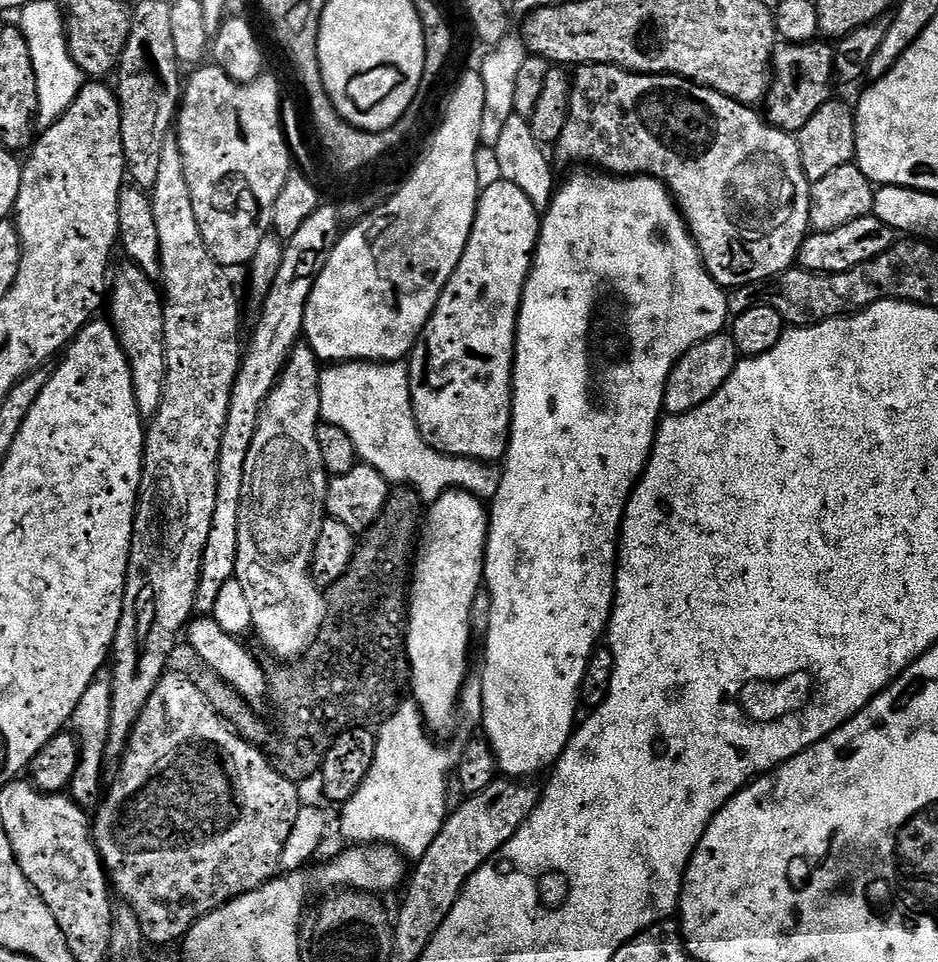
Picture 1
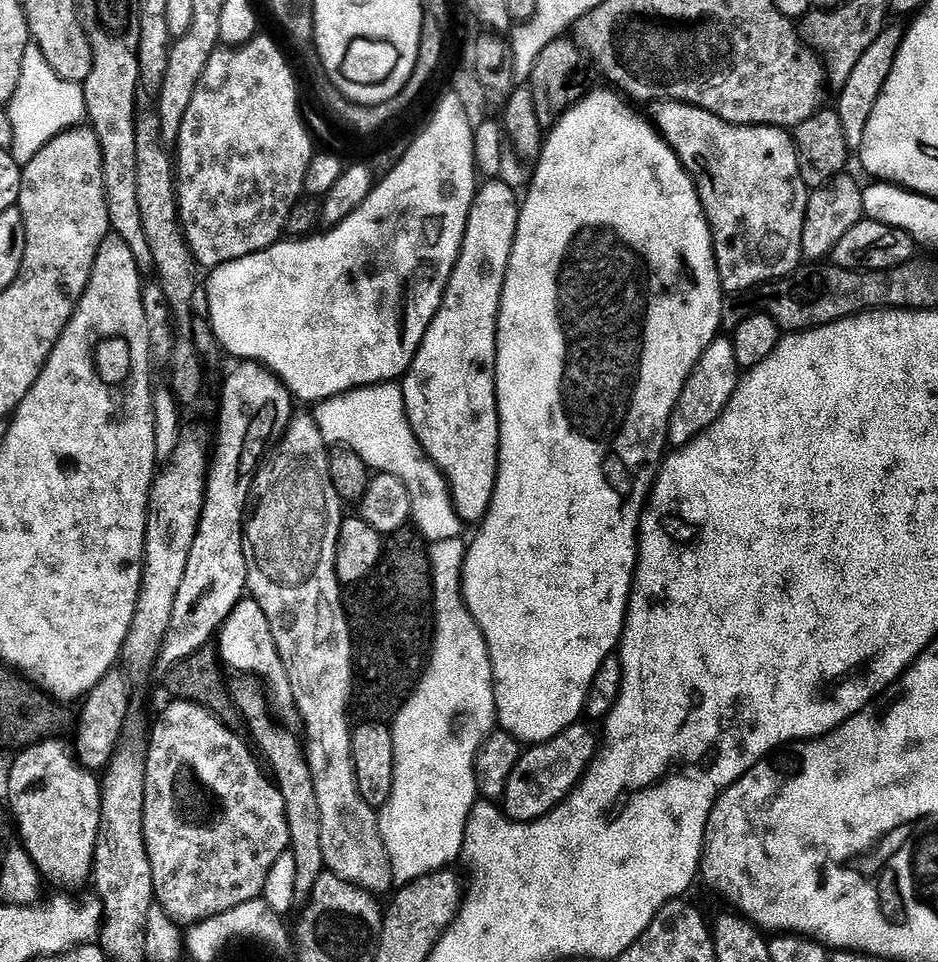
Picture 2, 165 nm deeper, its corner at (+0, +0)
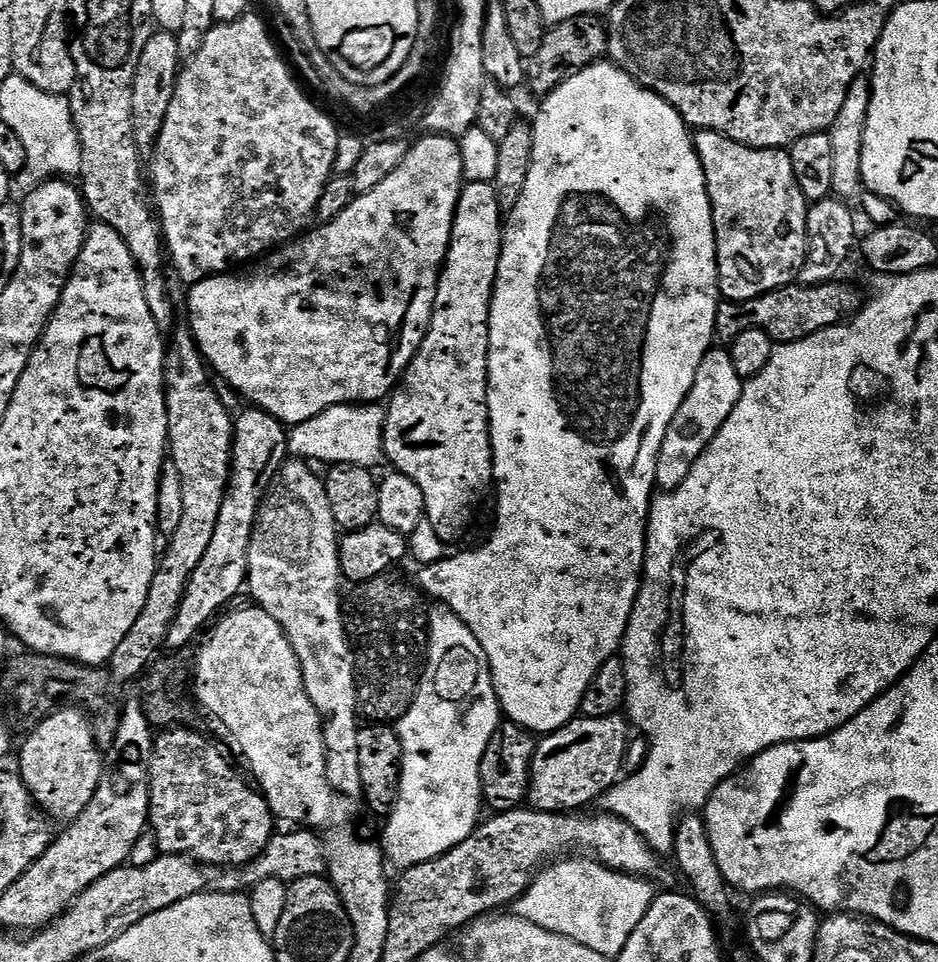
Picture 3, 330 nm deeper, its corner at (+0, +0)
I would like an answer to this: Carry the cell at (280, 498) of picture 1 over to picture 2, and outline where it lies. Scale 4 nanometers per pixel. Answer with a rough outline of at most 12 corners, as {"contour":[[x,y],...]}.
{"contour":[[297,411],[252,477],[247,591],[304,723],[324,867],[392,884],[358,794],[346,512]]}

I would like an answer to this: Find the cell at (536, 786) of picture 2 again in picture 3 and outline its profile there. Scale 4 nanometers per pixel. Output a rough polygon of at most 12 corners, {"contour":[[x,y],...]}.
{"contour":[[581,715],[536,745],[527,803],[572,814],[625,771],[629,721]]}

